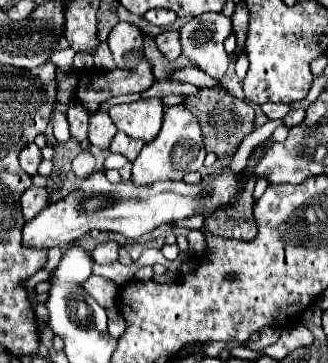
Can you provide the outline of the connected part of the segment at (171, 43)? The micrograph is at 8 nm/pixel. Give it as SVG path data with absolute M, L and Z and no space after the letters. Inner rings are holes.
M164 30L154 38L158 50L166 56L166 60L174 62L180 56L180 42L178 42L178 32L176 30Z

